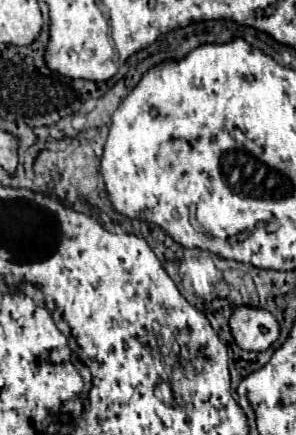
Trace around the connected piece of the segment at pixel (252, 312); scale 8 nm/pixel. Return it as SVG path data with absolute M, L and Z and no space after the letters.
M246 305L232 311L230 329L240 349L256 353L268 349L280 335L280 326L270 311Z

